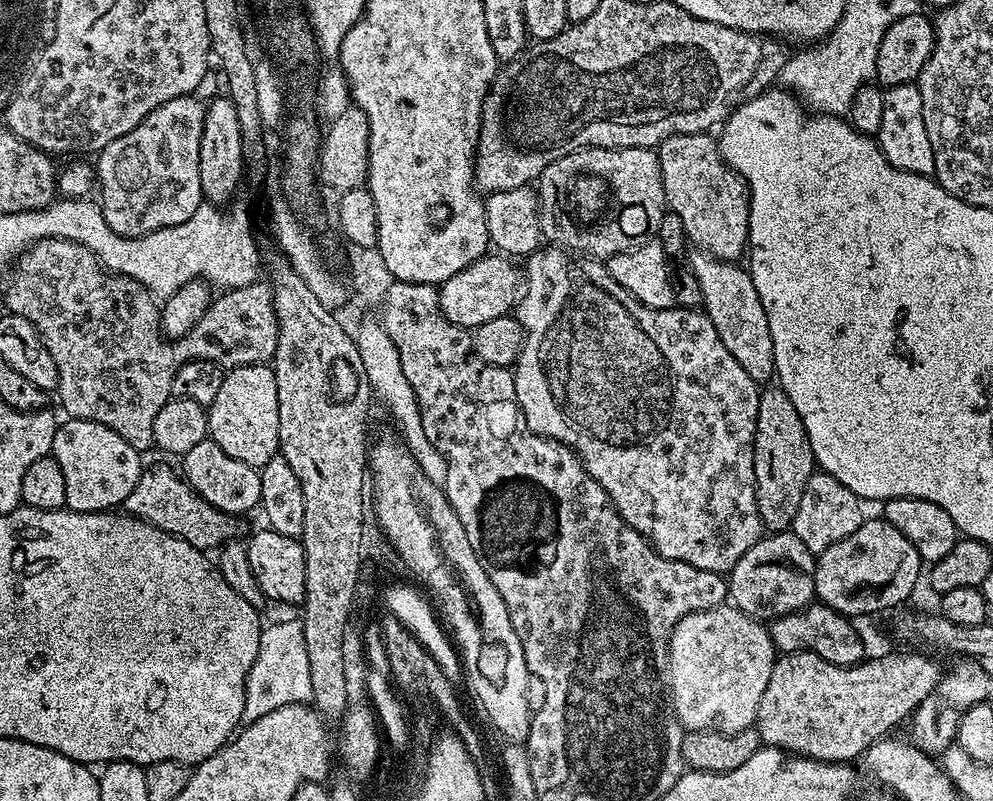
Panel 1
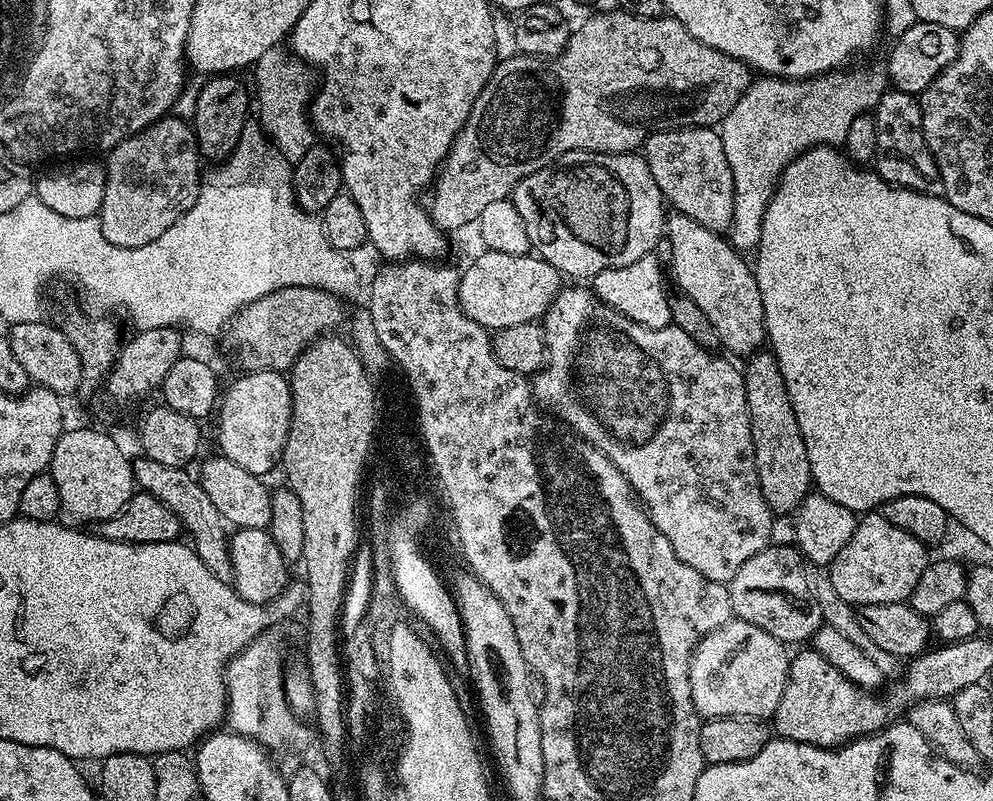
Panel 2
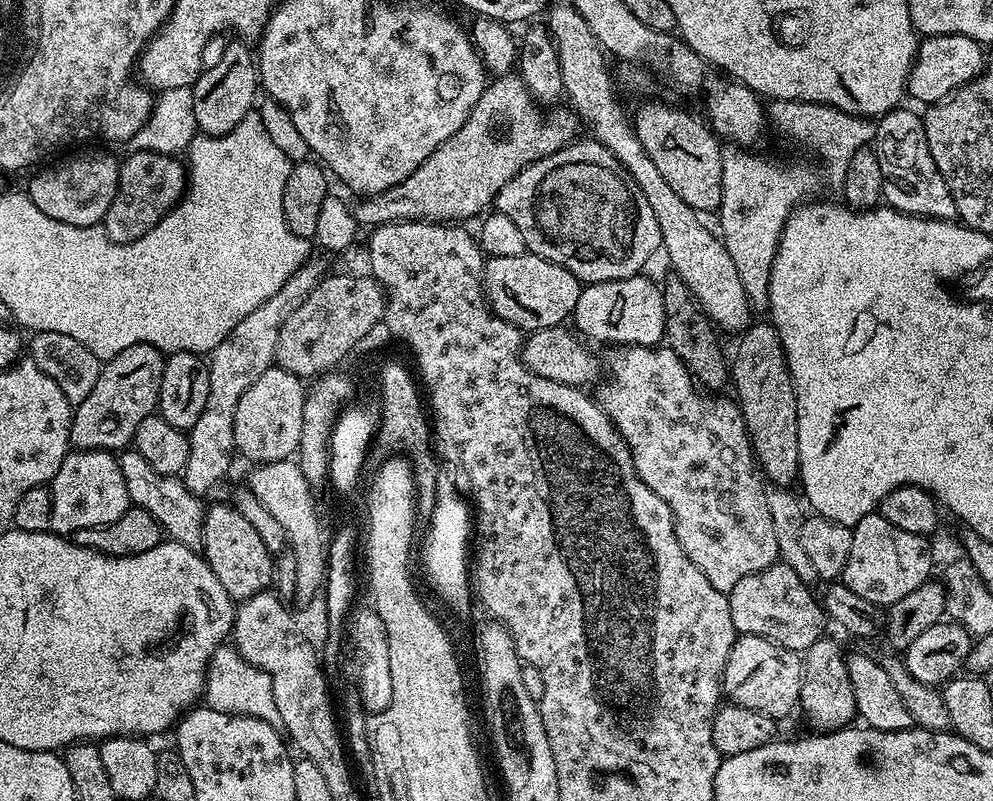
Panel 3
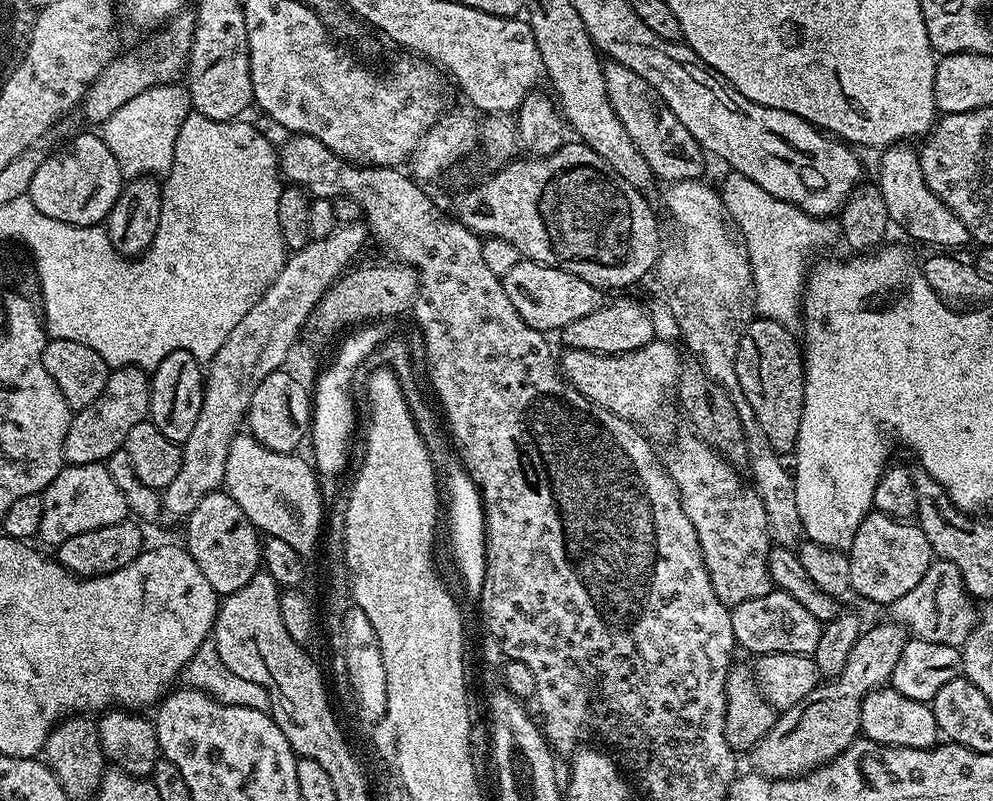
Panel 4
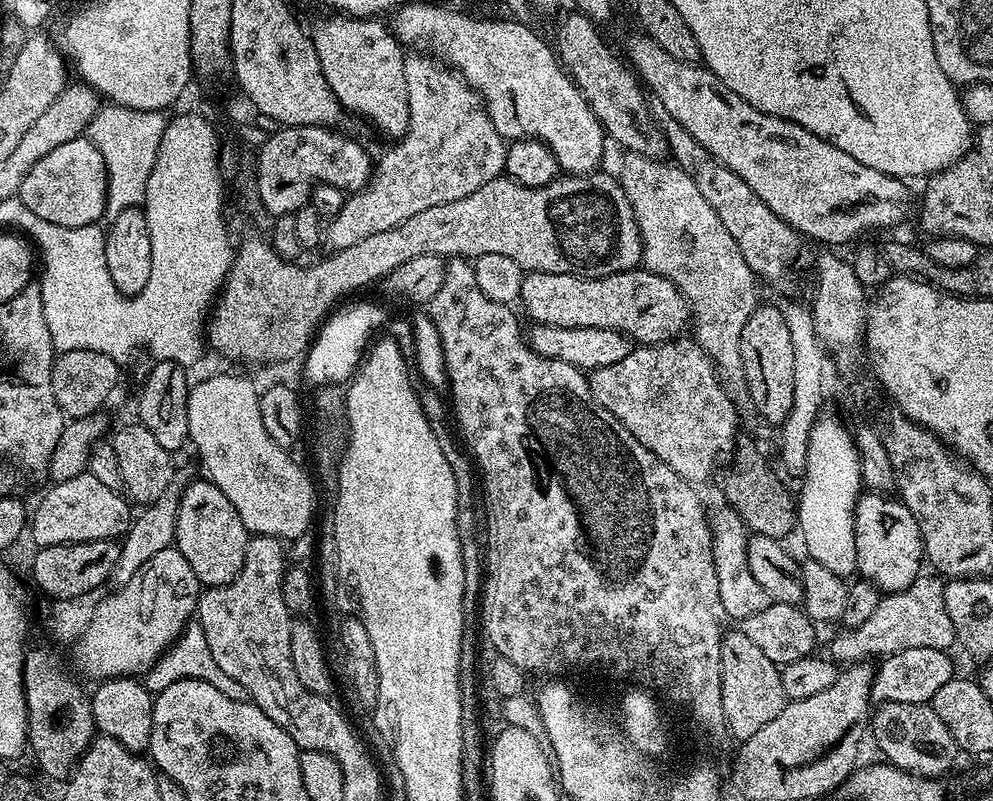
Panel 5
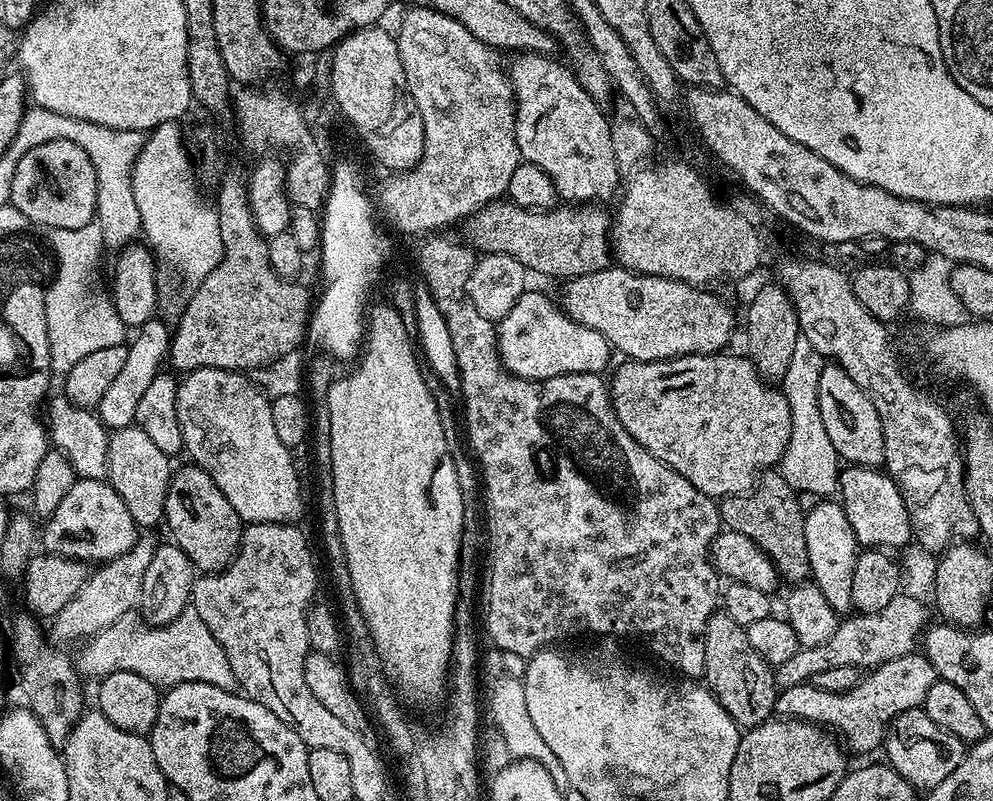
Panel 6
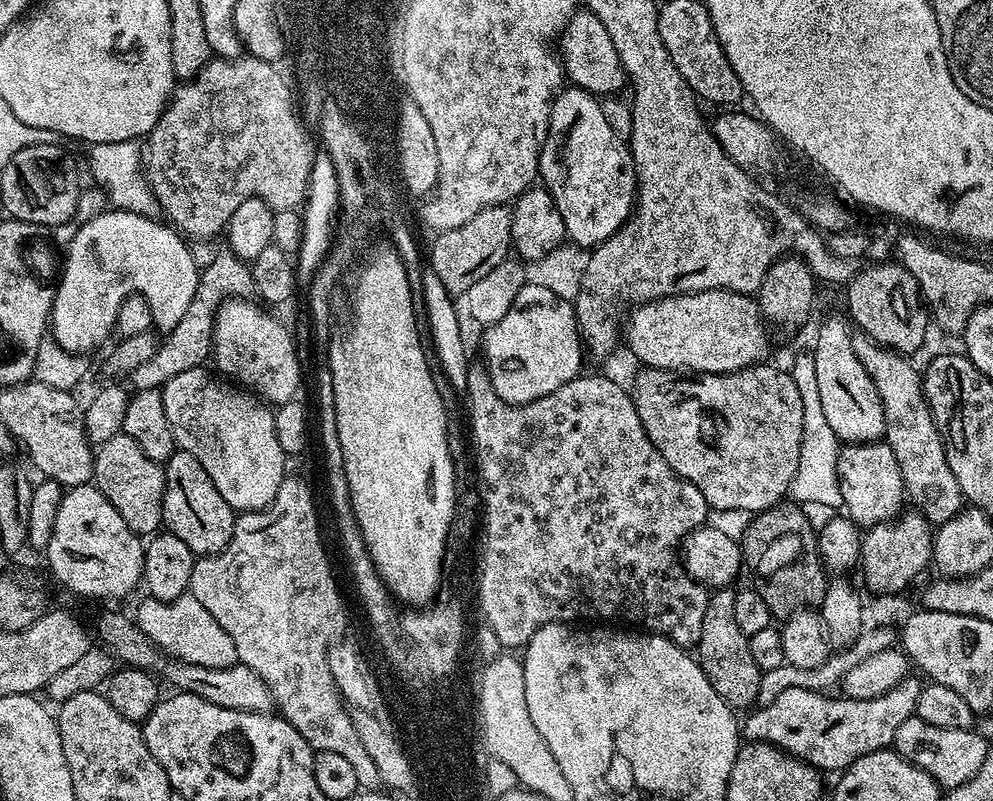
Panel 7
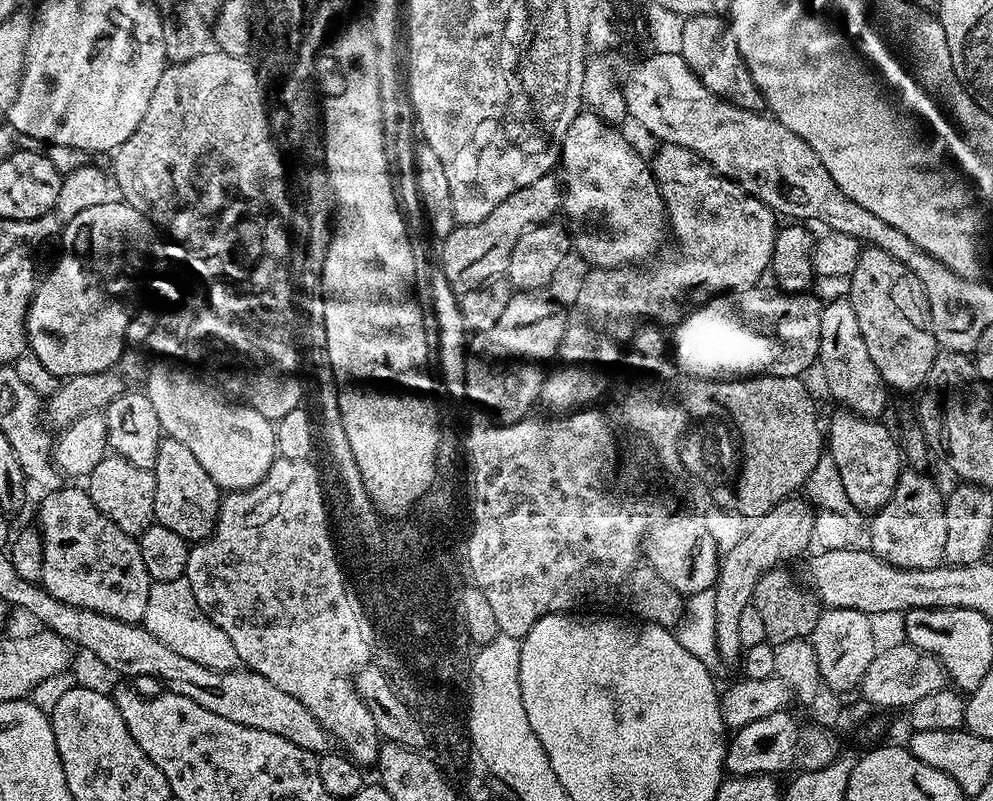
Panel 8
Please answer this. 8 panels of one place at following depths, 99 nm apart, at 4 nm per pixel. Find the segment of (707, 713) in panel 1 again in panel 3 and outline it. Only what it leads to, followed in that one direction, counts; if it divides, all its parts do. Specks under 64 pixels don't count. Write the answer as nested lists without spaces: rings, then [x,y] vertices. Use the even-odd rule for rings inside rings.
[[[737,635],[736,645],[724,667],[722,692],[731,703],[758,710],[777,722],[797,711],[804,681],[804,666],[799,652],[778,646],[761,636]]]

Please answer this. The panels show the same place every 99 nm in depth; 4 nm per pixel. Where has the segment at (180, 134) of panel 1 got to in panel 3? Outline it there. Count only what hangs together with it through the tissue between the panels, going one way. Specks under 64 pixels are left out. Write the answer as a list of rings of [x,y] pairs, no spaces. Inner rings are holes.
[[[129,151],[129,156],[120,164],[118,190],[110,210],[106,210],[102,227],[108,237],[119,244],[129,244],[142,238],[184,197],[186,168],[176,156],[157,152]]]

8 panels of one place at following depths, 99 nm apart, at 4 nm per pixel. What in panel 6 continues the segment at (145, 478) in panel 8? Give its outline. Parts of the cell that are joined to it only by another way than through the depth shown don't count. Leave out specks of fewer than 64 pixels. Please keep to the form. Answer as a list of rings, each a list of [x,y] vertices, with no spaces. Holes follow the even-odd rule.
[[[117,428],[108,437],[108,475],[106,477],[113,490],[126,502],[130,518],[141,529],[152,530],[164,519],[166,494],[172,481],[173,461],[148,437],[146,430],[137,428]]]

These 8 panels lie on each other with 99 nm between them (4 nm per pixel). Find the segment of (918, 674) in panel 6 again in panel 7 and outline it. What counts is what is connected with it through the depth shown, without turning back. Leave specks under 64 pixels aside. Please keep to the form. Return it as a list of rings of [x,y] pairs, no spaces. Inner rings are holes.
[[[909,678],[878,698],[861,700],[828,696],[832,694],[805,688],[782,690],[774,702],[759,705],[745,715],[749,715],[745,720],[743,717],[742,736],[748,742],[772,744],[789,756],[797,756],[812,764],[821,773],[839,774],[858,762],[858,758],[892,744],[894,734],[898,734],[898,726],[902,726],[906,718],[916,715],[921,687],[921,681]]]

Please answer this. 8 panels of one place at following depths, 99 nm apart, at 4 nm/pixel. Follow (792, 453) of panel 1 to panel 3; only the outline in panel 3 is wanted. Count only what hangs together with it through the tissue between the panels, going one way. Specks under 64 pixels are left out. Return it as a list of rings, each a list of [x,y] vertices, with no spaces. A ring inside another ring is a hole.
[[[768,322],[753,323],[739,340],[736,357],[731,357],[730,360],[730,380],[733,385],[736,383],[734,396],[744,415],[748,435],[752,438],[752,450],[756,453],[759,471],[766,477],[769,485],[788,488],[797,483],[800,459],[798,406],[786,354],[782,350],[782,342],[776,329]]]

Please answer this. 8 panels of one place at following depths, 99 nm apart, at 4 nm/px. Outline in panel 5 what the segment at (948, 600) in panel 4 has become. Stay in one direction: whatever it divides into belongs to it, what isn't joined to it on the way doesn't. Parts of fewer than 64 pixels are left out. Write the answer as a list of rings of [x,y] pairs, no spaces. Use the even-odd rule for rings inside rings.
[[[921,574],[906,590],[881,595],[878,610],[874,610],[874,614],[870,614],[870,618],[866,618],[866,622],[862,622],[856,628],[840,630],[840,633],[829,642],[827,655],[833,661],[847,666],[871,661],[871,656],[893,656],[902,650],[951,649],[956,644],[956,635],[954,624],[946,614],[944,584],[935,575],[932,576]]]

